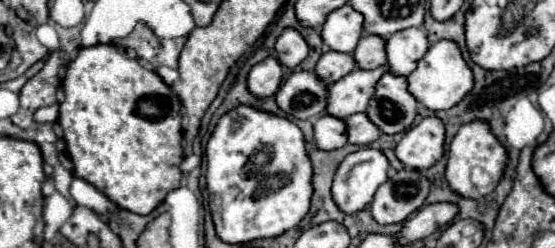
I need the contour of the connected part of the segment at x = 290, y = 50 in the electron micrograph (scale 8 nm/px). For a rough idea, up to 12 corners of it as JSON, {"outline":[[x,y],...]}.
{"outline":[[284,29],[274,49],[280,65],[296,67],[308,43],[296,29]]}

